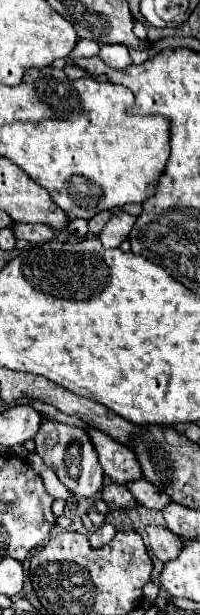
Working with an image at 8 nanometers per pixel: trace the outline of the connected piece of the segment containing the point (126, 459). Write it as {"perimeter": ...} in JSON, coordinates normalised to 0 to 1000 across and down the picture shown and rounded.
{"perimeter":[[[425,696],[425,702],[455,712],[455,722],[475,725],[485,738],[495,738],[495,751],[505,751],[525,771],[565,784],[625,787],[625,784],[705,777],[705,758],[695,758],[675,738],[635,725],[545,712],[505,699]]]}

